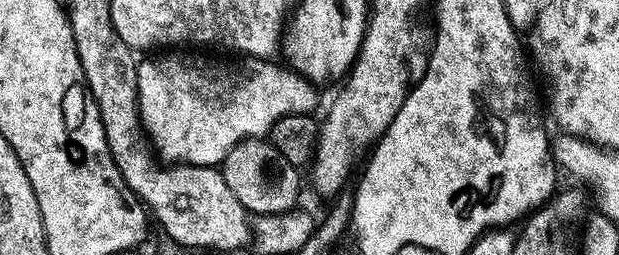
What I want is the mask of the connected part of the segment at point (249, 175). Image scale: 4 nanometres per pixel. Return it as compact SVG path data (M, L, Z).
M242 139L224 154L220 172L224 183L250 215L286 215L298 201L299 172L264 139Z

